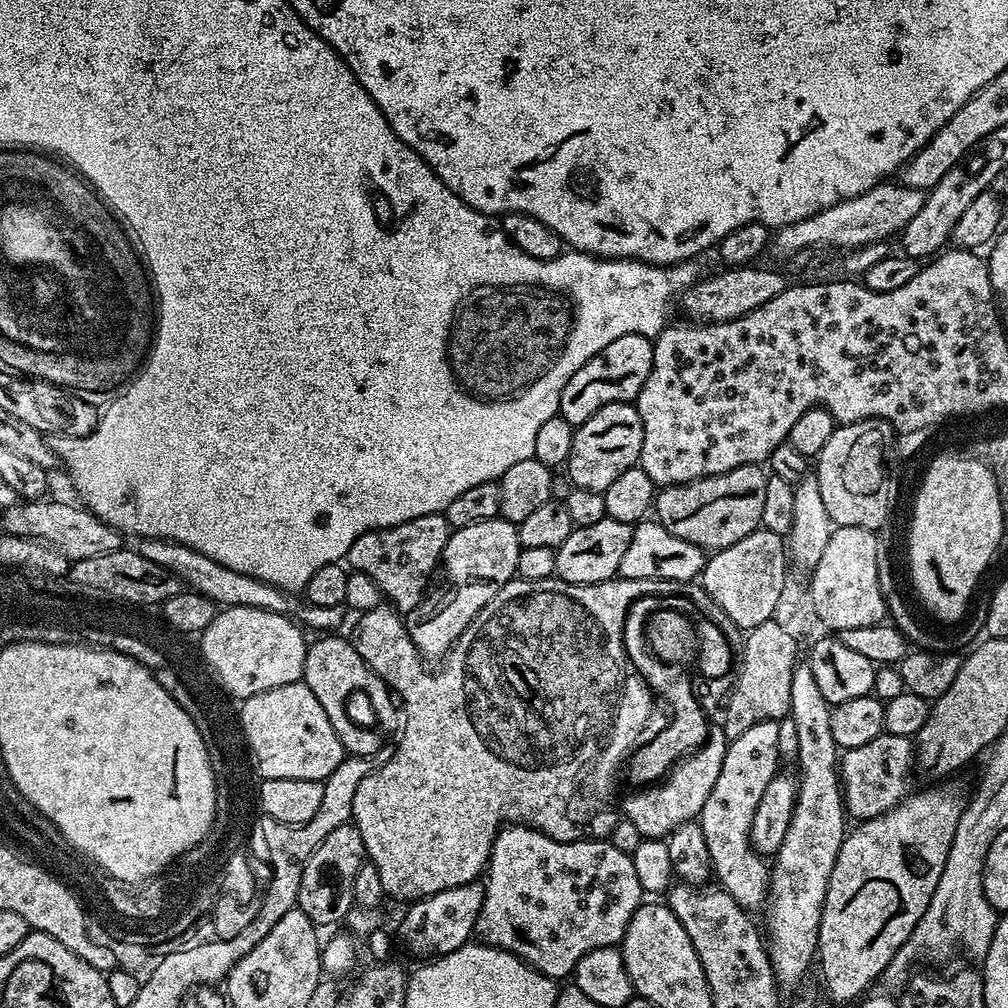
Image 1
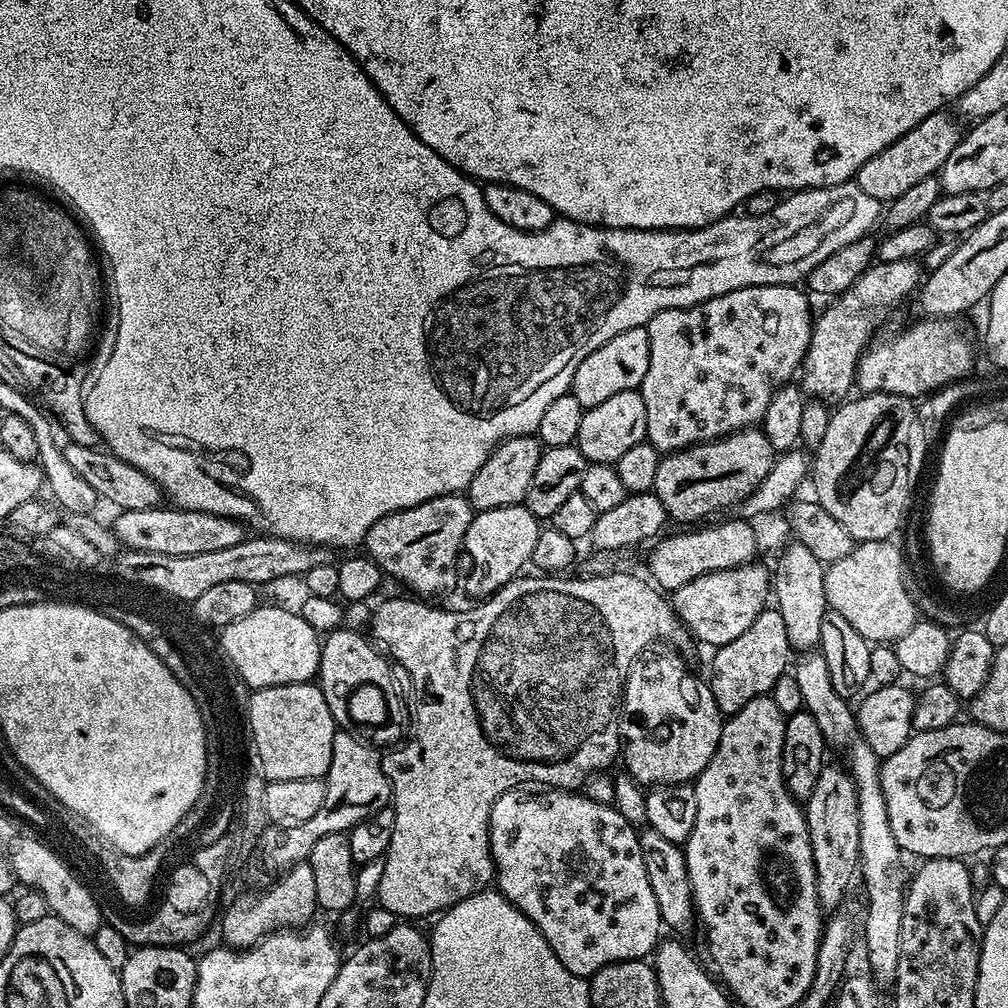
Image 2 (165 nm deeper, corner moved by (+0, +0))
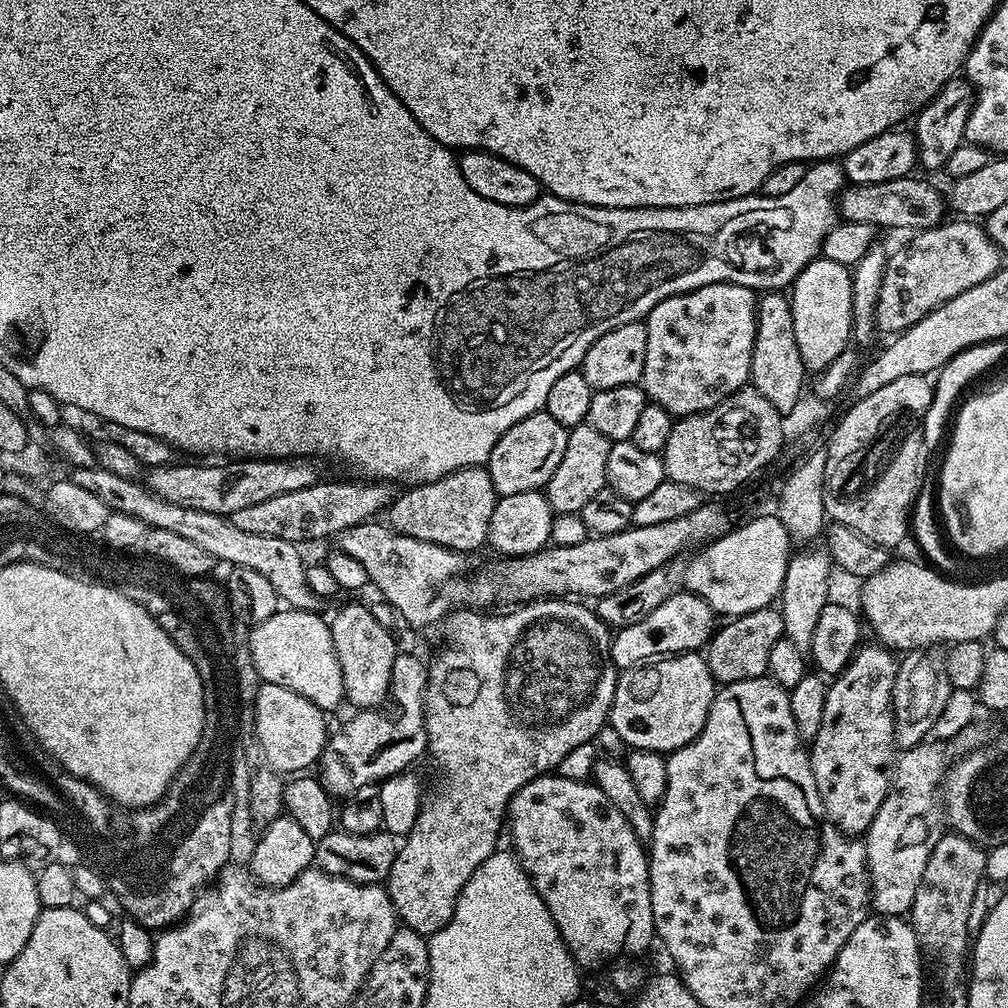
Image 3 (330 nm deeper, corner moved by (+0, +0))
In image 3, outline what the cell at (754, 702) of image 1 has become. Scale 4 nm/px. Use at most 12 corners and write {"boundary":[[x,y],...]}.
{"boundary":[[779,607],[721,623],[706,645],[717,685],[765,675],[785,639]]}

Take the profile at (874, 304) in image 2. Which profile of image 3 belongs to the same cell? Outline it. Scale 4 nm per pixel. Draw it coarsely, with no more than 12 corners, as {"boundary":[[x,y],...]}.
{"boundary":[[972,218],[889,255],[874,313],[887,334],[989,280],[1000,247]]}

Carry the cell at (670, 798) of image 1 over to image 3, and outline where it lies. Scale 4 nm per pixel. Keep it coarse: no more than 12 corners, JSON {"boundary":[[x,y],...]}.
{"boundary":[[703,655],[619,673],[610,725],[671,754],[702,734],[717,691]]}

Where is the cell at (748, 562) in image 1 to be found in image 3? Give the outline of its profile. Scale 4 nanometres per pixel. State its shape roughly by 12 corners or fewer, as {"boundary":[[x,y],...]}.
{"boundary":[[681,590],[619,629],[610,659],[627,670],[696,652],[717,617]]}

